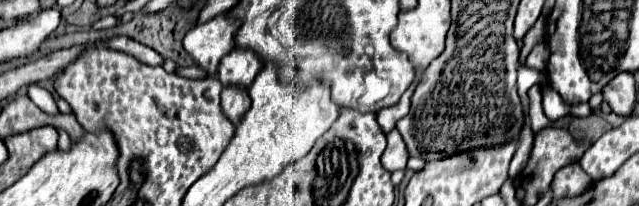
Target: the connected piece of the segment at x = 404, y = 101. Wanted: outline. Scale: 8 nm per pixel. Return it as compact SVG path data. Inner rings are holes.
M416 81L410 85L410 91L406 91L406 95L402 95L398 107L388 107L388 109L378 111L376 119L378 119L378 125L380 125L380 129L384 133L390 133L396 127L398 119L402 119L408 113L408 109L410 109L410 95L414 93L414 87L416 87Z

